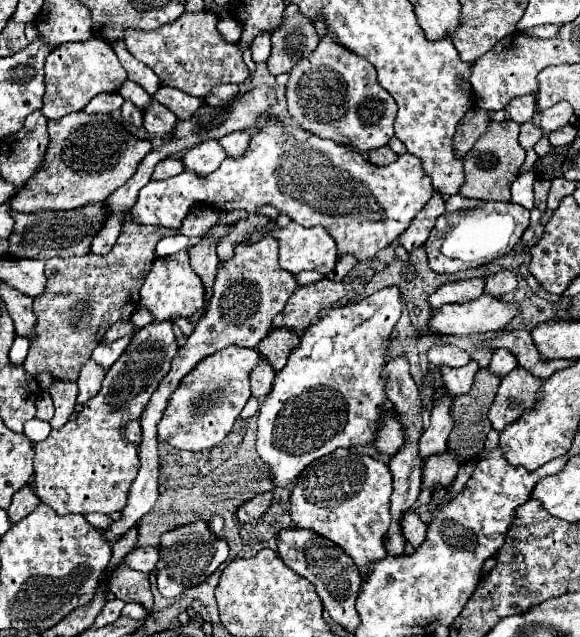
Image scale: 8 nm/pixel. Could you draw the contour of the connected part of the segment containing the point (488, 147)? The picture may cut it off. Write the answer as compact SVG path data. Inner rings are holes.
M507 119L501 123L491 123L487 133L473 145L473 149L463 157L465 183L459 189L459 195L469 199L495 199L511 201L511 183L517 179L521 165L525 163L525 151L517 143L519 123Z

